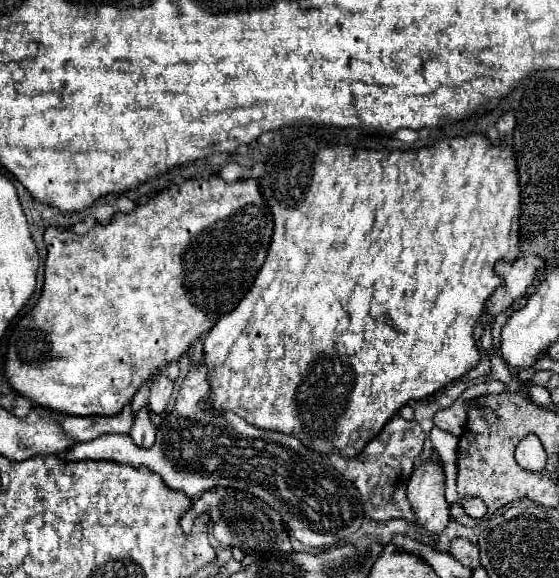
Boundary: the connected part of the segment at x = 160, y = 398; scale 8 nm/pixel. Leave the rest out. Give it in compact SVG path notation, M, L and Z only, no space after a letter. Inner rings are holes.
M154 375L152 377L154 383L152 383L152 389L150 389L150 409L156 413L156 415L162 415L164 409L166 409L166 403L172 395L172 389L174 389L174 381L170 381L168 377L164 375Z

